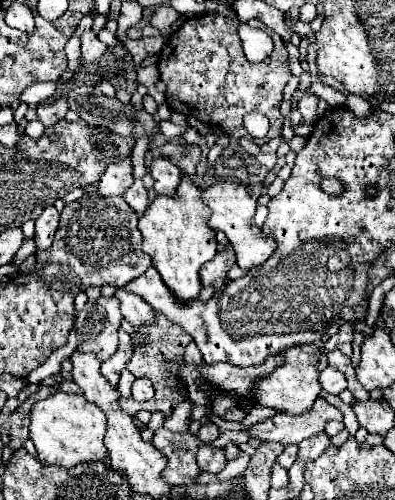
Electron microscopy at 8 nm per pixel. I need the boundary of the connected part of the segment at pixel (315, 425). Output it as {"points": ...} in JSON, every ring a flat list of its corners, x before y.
{"points":[[318,399,310,411,304,411,302,415,290,415,290,413,276,413,274,417,256,423,248,429,250,439,260,441,276,441,282,445,300,443,312,435,318,435,324,431,324,423,328,419,342,421,342,413,330,405,324,399]]}

